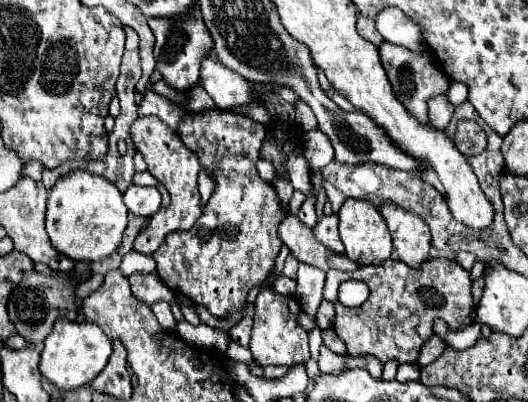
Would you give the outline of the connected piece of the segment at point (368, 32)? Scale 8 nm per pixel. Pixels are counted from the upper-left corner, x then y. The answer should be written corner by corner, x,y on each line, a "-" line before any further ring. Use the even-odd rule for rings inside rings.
358,16
358,24
356,24
356,30
358,30
358,34
360,34
364,40
372,42
374,46
380,46
380,44
384,42
384,38
380,36
380,32
378,32
378,30
376,30
376,26
374,26
374,20
370,20
370,18

